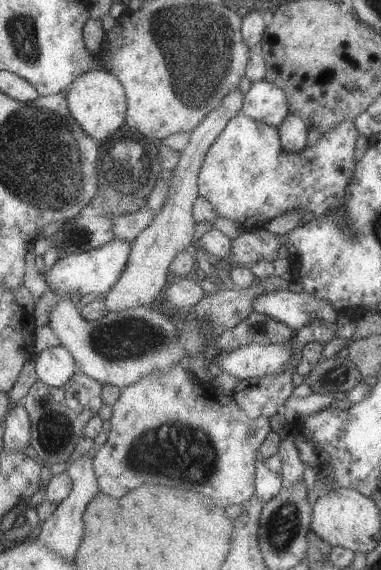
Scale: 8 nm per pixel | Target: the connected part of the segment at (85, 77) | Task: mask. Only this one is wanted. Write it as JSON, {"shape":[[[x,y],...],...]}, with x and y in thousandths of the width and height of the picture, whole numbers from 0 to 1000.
{"shape":[[[276,123],[218,126],[186,144],[171,165],[173,188],[194,214],[244,246],[289,242],[323,218],[331,200],[331,172],[323,151],[297,130]]]}

